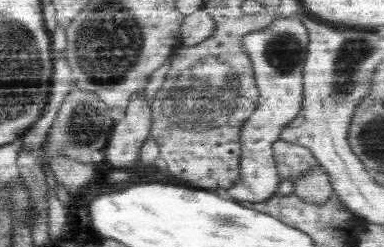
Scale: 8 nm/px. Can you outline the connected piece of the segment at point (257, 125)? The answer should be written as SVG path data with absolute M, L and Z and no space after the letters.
M280 17L261 31L252 31L244 37L244 50L252 58L257 87L260 88L260 103L249 117L242 131L241 181L237 186L219 195L235 201L251 203L267 202L273 197L279 175L276 168L273 143L280 140L284 127L297 117L303 101L303 68L308 52L307 29L296 17Z

